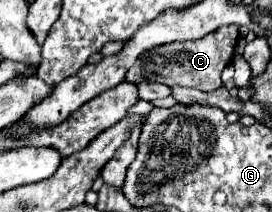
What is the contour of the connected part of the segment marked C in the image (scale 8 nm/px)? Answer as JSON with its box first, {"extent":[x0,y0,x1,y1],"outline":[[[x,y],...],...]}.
{"extent":[125,25,239,91],"outline":[[[227,25],[219,27],[217,31],[197,39],[197,41],[185,41],[185,43],[167,43],[161,47],[153,47],[135,61],[135,65],[127,71],[125,81],[131,83],[163,83],[163,85],[181,85],[181,87],[197,87],[199,91],[215,91],[223,85],[221,71],[231,63],[233,49],[239,39],[239,27]]]}

